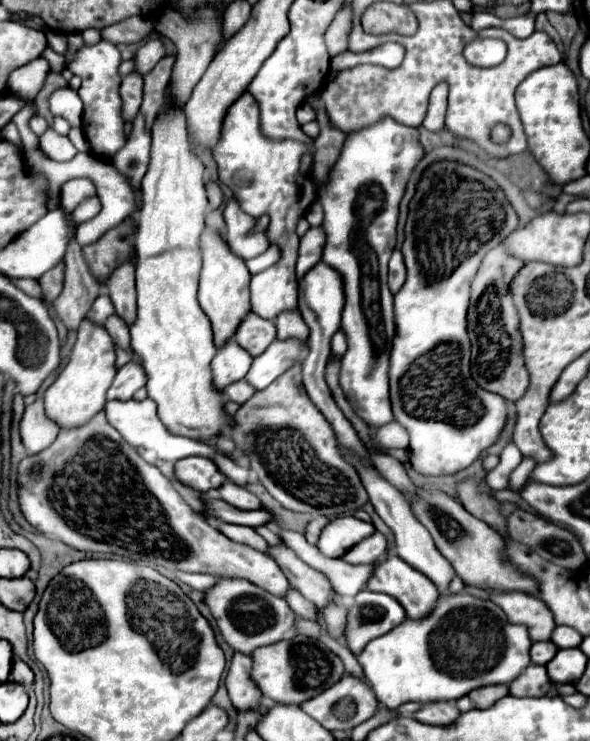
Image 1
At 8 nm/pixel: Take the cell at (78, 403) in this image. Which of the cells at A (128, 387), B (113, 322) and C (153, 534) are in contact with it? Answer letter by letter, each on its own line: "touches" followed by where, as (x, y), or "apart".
A: touches (111, 384)
B: touches (109, 334)
C: touches (82, 424)

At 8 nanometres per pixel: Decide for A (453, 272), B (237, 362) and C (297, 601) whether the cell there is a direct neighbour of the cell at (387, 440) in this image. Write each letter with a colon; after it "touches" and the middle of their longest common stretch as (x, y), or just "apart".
A: touches (406, 429)
B: apart
C: apart

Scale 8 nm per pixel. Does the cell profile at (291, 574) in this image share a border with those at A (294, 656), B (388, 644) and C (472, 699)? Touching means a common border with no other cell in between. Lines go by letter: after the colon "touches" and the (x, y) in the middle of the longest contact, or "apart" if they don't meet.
A: apart
B: apart
C: apart

